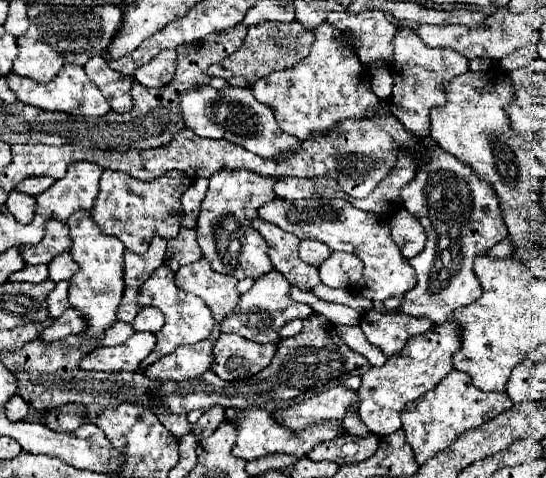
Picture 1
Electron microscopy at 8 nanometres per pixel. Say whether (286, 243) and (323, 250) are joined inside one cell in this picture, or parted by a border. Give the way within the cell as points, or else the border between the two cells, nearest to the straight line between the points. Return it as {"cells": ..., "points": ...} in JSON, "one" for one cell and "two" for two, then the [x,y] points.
{"cells":"two","points":[[301,241],[300,245],[298,246],[299,257],[304,262],[307,262],[308,264],[317,267]]}

